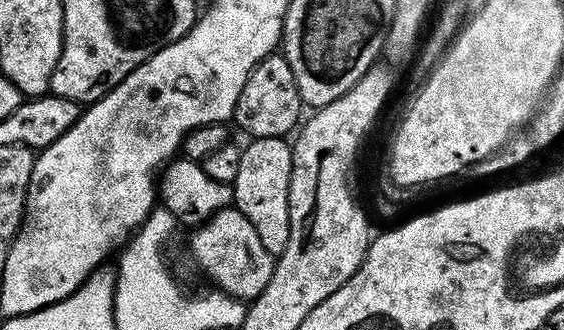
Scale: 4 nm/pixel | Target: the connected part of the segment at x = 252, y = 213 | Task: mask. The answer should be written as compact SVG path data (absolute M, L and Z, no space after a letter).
M275 137L250 138L248 142L249 144L244 144L239 157L239 173L235 173L231 182L233 203L237 210L243 213L243 217L247 217L251 225L255 225L255 233L259 233L259 241L263 241L263 249L267 249L276 257L283 253L283 249L287 249L287 237L291 233L287 189L291 183L292 146L284 138Z

